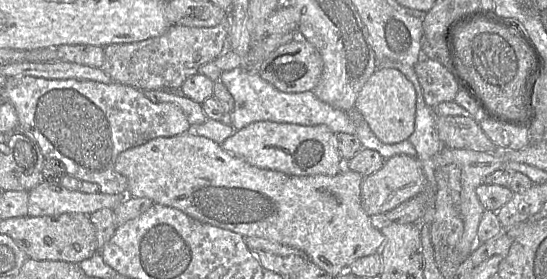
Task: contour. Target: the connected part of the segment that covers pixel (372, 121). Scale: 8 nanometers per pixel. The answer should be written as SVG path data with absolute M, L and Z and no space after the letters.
M393 68L377 69L358 93L355 109L380 141L399 143L407 140L414 131L416 92L413 84L400 71Z

